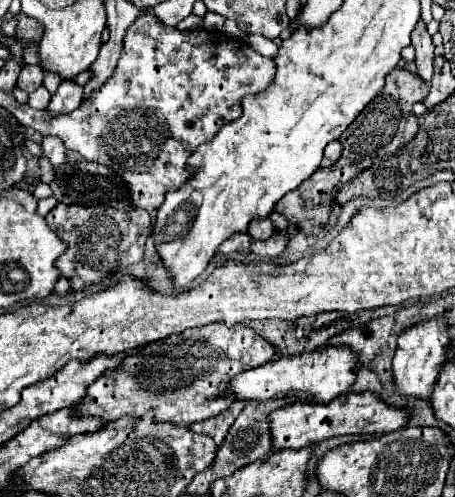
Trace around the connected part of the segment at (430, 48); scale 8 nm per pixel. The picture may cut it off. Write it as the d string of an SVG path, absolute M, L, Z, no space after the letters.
M420 21L418 27L414 29L414 35L412 35L412 45L416 49L416 73L422 81L430 83L432 79L432 61L434 61L434 43L432 43L432 37L428 35L426 31L426 23Z

